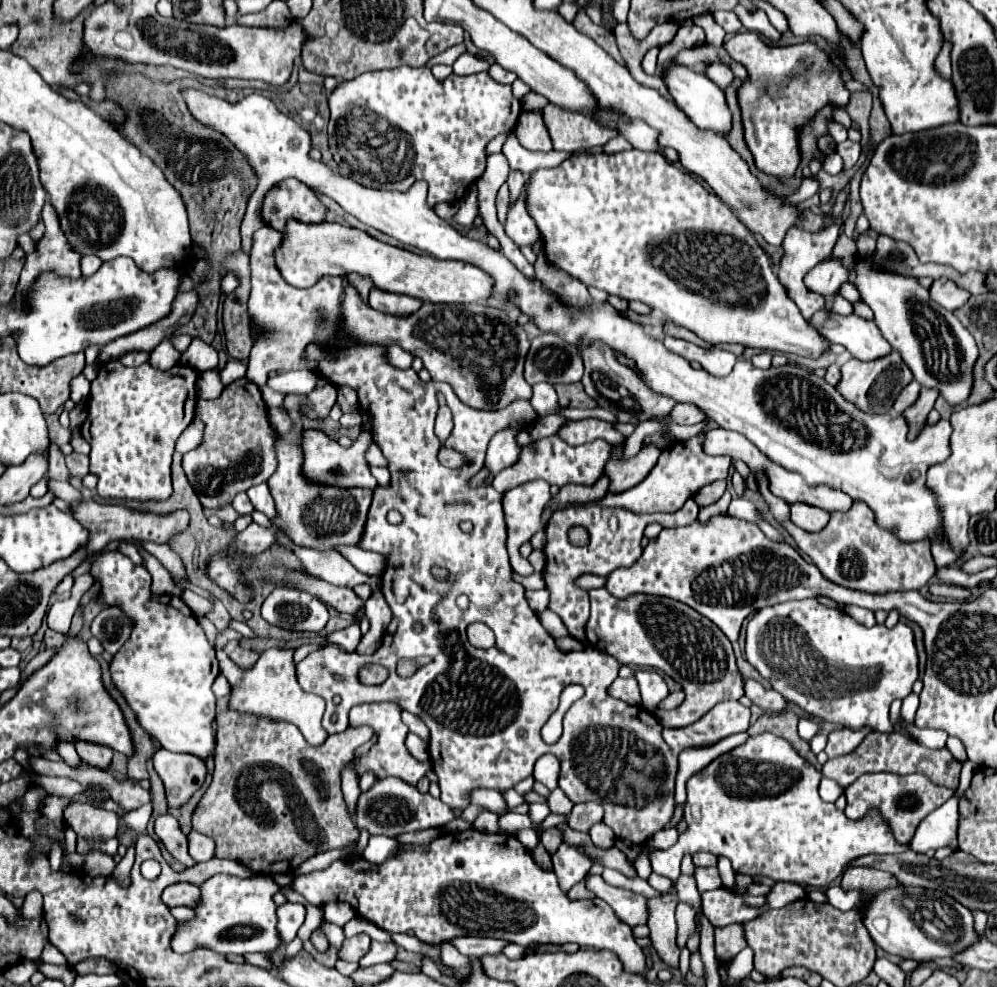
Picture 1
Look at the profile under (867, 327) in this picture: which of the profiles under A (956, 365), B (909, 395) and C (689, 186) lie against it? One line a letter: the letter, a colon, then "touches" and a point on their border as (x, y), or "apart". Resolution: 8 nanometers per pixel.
A: touches (882, 335)
B: apart
C: touches (820, 332)

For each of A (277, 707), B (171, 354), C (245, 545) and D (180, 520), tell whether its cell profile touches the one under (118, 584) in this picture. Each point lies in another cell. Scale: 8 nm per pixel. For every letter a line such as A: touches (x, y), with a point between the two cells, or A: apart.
A: touches (209, 644)
B: apart
C: apart
D: touches (95, 549)

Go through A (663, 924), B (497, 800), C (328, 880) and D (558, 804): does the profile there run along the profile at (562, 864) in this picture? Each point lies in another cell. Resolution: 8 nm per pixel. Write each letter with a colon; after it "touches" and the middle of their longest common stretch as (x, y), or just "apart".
A: apart
B: apart
C: touches (558, 883)
D: apart

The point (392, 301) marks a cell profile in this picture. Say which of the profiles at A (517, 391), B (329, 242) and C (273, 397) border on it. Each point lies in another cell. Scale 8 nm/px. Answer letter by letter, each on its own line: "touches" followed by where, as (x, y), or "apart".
A: touches (393, 315)
B: touches (398, 294)
C: apart

